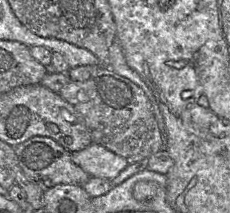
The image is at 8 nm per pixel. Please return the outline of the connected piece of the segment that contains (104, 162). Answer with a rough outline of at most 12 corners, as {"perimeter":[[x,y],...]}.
{"perimeter":[[96,143],[71,154],[90,177],[113,180],[129,165]]}

